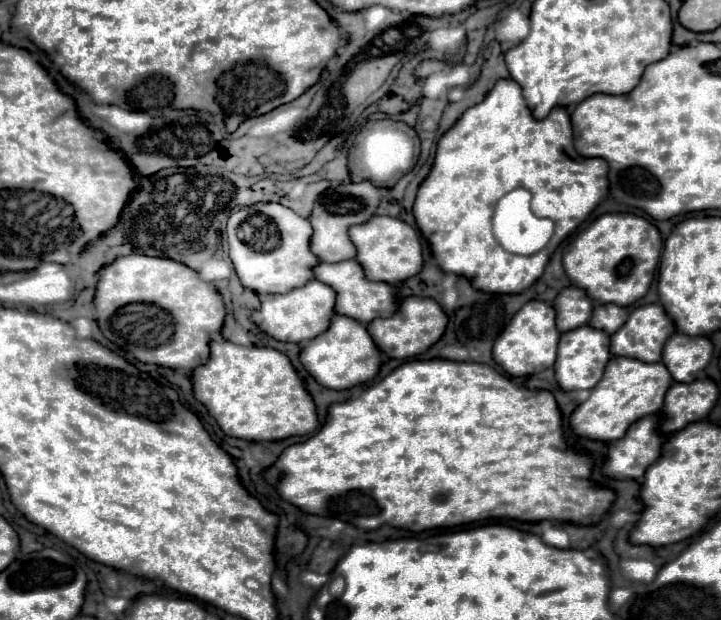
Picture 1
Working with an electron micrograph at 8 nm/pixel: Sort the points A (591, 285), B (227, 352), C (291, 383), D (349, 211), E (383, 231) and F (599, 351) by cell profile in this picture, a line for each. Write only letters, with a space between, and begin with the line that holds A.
A
B C
D
E
F

